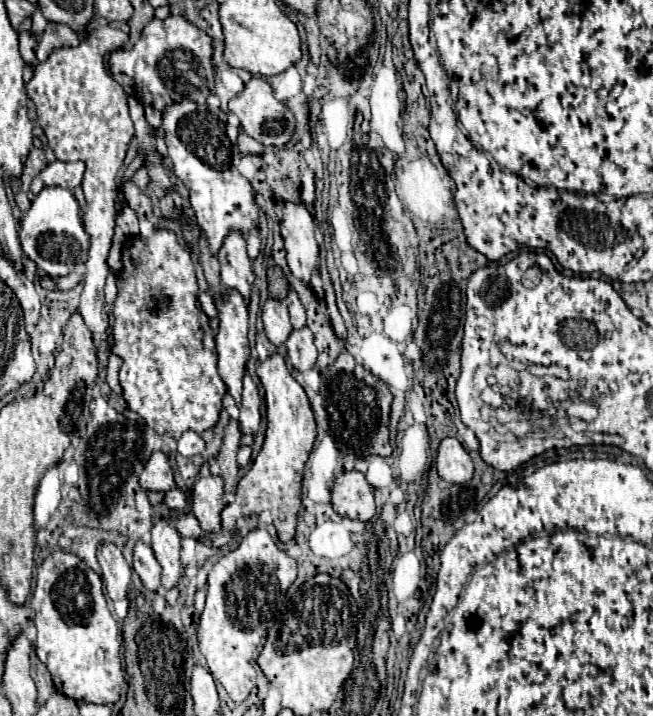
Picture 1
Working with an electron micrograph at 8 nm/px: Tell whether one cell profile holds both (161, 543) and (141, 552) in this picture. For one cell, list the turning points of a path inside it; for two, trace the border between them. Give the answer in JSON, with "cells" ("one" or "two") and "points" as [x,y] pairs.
{"cells":"two","points":[[151,546],[152,550],[154,551],[154,556],[156,557],[156,560],[158,560],[159,565],[161,566],[161,583],[164,590]]}

